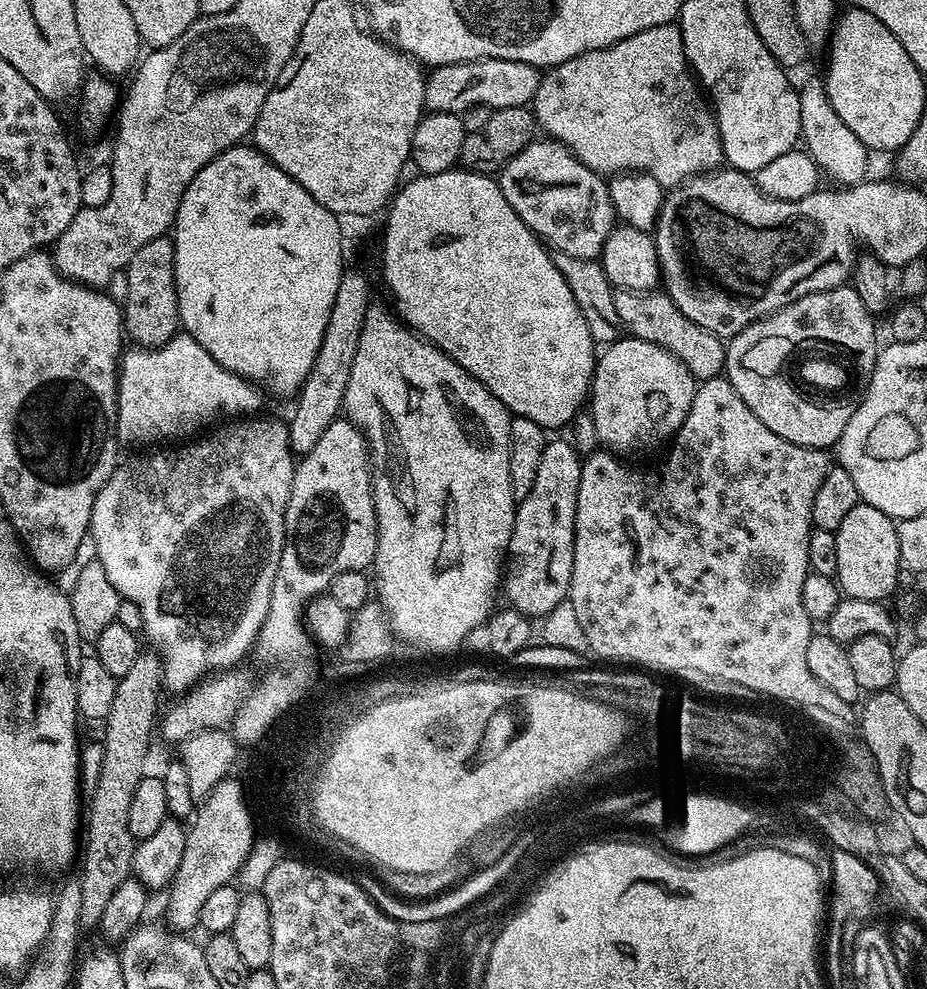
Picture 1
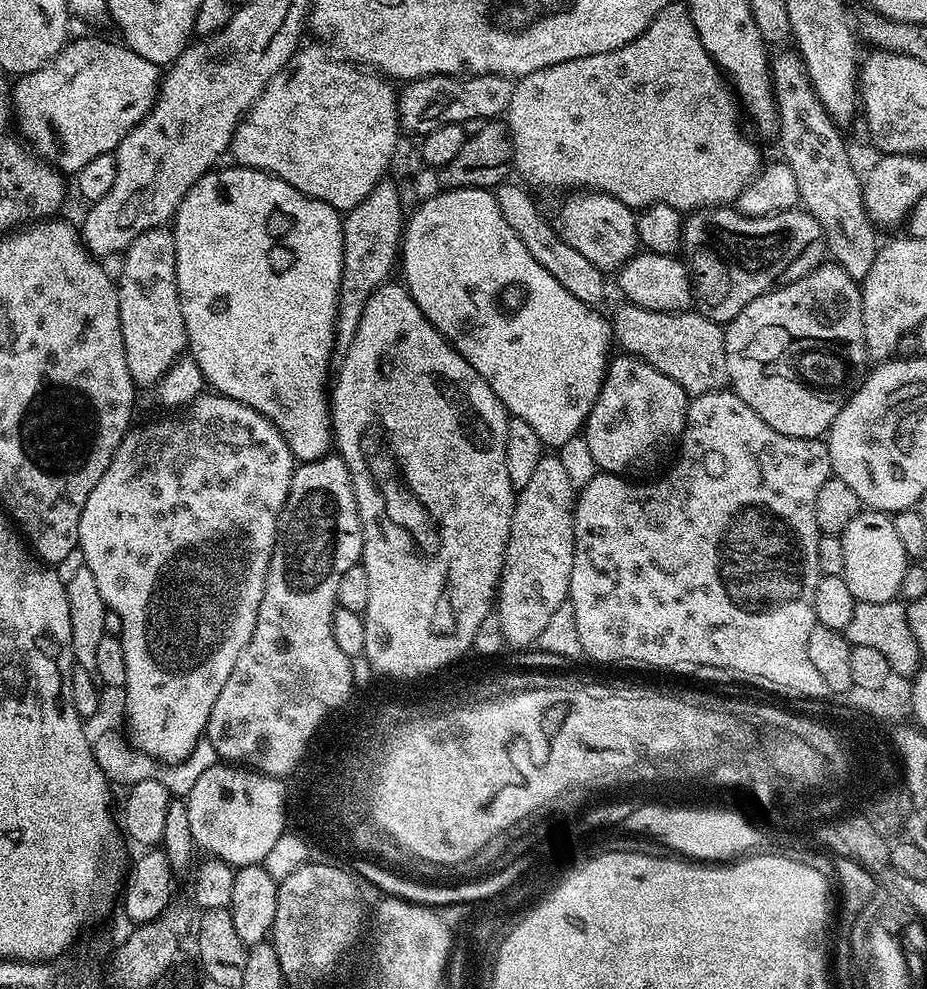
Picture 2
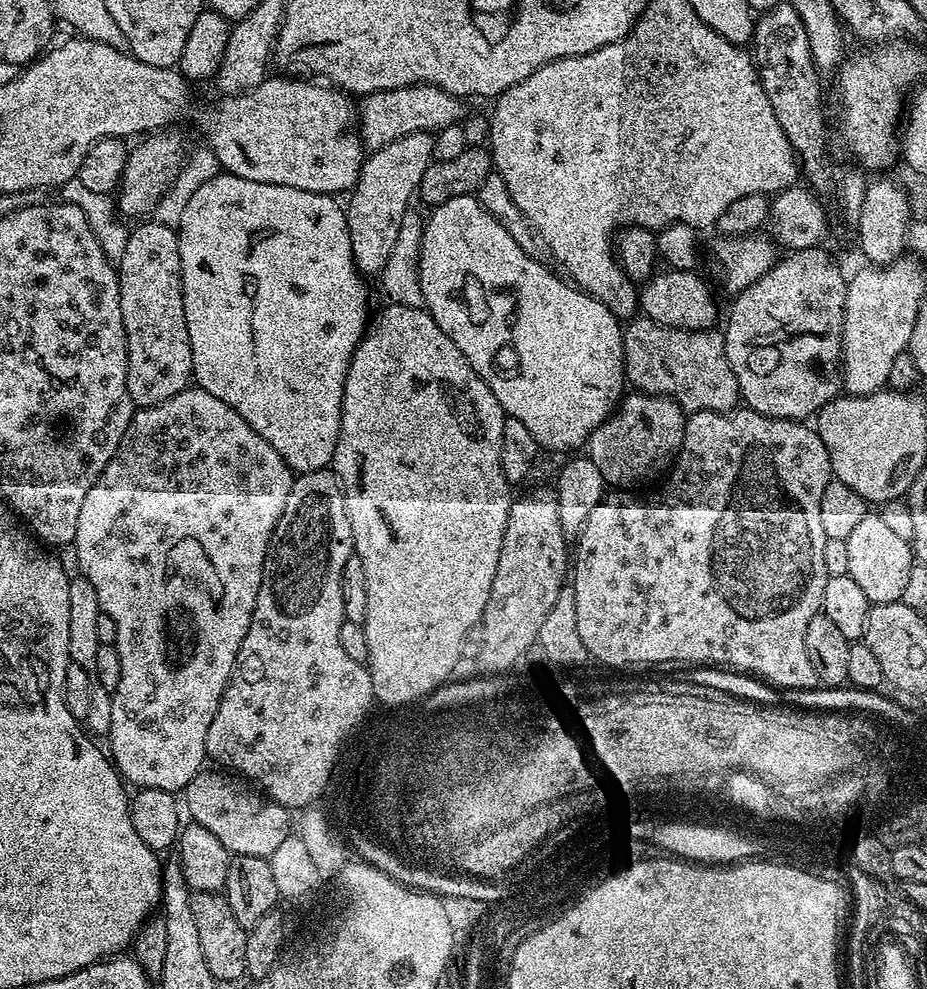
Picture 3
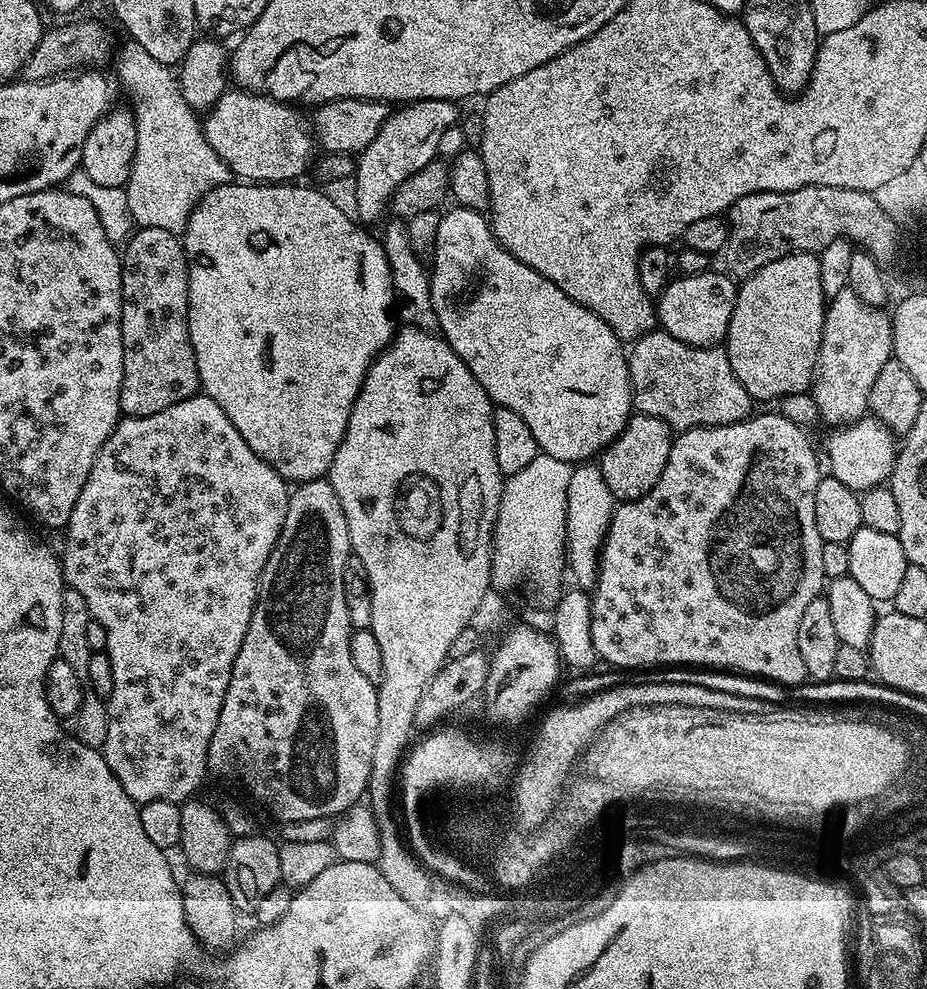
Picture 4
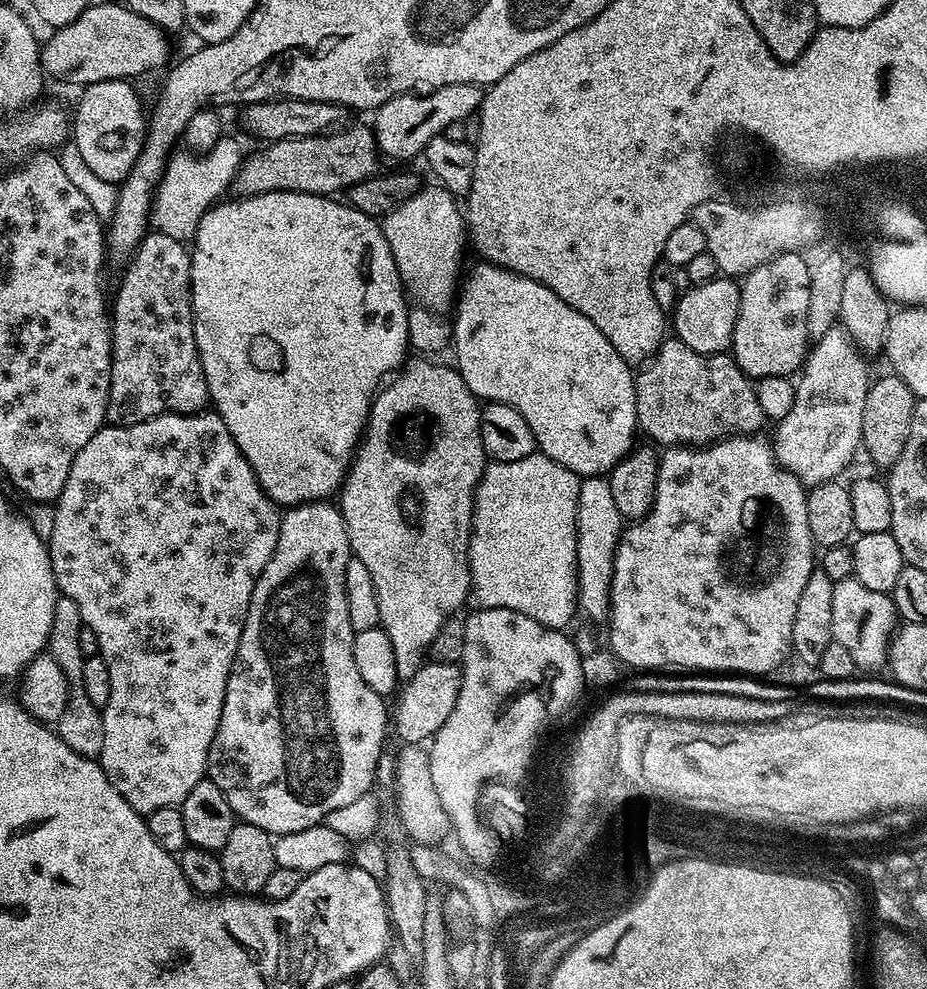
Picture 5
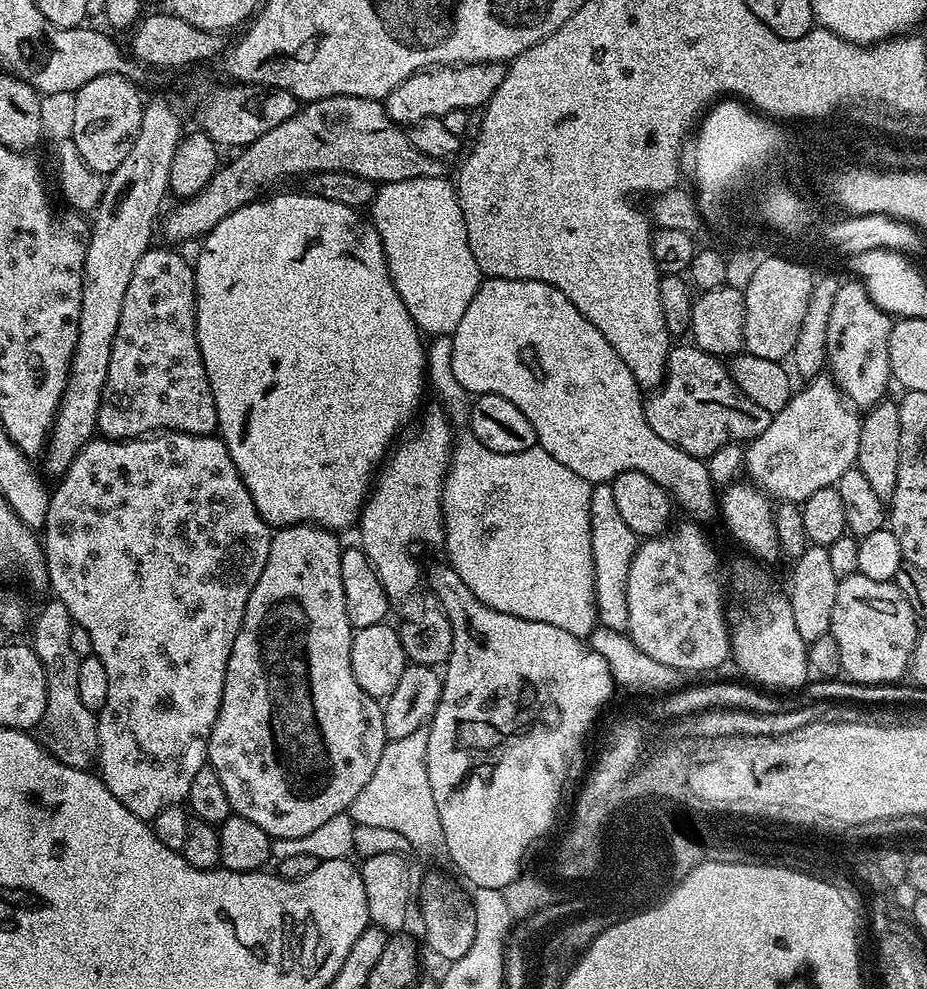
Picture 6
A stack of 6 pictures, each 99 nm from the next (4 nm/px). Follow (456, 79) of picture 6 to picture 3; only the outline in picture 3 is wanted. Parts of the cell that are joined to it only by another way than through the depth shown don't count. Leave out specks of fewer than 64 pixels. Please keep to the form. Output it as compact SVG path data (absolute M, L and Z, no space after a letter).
M415 132L406 138L396 139L394 143L388 144L384 148L377 148L371 151L360 166L359 178L345 205L345 216L347 218L347 230L350 231L352 256L355 258L356 268L361 275L376 276L382 271L386 258L394 245L397 231L400 229L401 219L405 210L410 206L412 197L417 193L420 186L422 174L432 162L434 138L426 132Z

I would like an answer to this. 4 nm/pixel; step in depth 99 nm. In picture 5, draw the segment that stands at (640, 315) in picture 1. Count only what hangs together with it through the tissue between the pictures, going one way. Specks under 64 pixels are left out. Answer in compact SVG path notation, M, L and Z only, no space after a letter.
M668 338L653 354L652 359L635 373L634 379L636 423L643 435L645 432L650 439L657 440L652 441L657 445L707 446L718 440L726 440L729 436L750 436L759 433L760 427L766 424L762 406L758 406L755 387L731 355L723 352L713 356L698 354L698 350L690 350L690 346L686 346L681 340Z

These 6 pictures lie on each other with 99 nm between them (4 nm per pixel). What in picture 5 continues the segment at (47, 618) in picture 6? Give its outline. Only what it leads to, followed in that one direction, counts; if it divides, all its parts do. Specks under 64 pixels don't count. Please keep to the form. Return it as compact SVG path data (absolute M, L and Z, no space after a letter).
M57 595L54 606L54 622L50 626L50 638L46 650L54 658L54 662L58 662L59 669L66 676L68 701L66 710L62 710L62 714L56 719L54 728L62 738L62 742L66 742L66 746L70 746L70 750L83 756L96 758L99 757L102 750L104 731L102 730L101 709L96 708L94 702L90 702L90 698L86 698L86 690L82 686L82 670L86 657L82 654L82 649L79 648L78 630L83 627L84 623L74 601Z

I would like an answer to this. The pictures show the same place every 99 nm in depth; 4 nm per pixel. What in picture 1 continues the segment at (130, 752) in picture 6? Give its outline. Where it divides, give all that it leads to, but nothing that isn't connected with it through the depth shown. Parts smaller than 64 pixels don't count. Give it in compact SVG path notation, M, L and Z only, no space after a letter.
M260 414L255 418L236 418L220 427L212 430L217 432L210 433L205 440L196 438L179 446L156 446L151 450L141 451L144 452L141 456L130 457L125 464L124 461L117 463L107 482L102 485L94 498L88 523L90 539L96 547L96 560L102 566L102 570L106 570L106 578L110 578L114 590L118 590L123 599L138 606L142 614L143 639L153 644L149 645L160 658L163 687L167 691L169 688L172 694L183 694L201 680L239 665L236 663L247 652L249 655L253 651L256 635L259 634L262 622L266 620L266 614L270 610L270 594L274 578L278 574L278 562L282 558L284 515L290 502L290 486L296 473L292 443L288 437L288 425L283 419L267 420L264 414Z

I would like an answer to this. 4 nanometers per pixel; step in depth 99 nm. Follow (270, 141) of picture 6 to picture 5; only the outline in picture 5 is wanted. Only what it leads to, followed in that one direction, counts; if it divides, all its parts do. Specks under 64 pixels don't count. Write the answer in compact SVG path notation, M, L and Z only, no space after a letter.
M356 124L353 128L341 127L326 136L306 136L289 140L273 140L261 152L245 155L240 161L240 169L232 179L231 191L237 197L257 196L263 192L305 192L315 196L331 197L343 193L352 184L377 175L382 155L376 145L376 135L371 127Z

